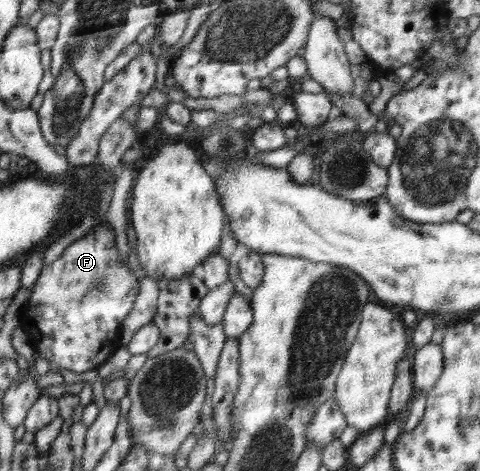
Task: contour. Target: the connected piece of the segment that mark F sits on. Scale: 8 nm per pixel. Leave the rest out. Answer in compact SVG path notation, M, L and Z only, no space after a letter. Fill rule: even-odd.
M101 223L67 246L57 260L44 266L39 279L31 289L30 316L34 322L34 348L37 355L41 355L44 360L47 359L60 369L85 373L104 365L116 351L121 322L133 309L135 297L140 290L140 282L129 268L127 260L121 262L119 250L115 246L114 229L109 223Z

